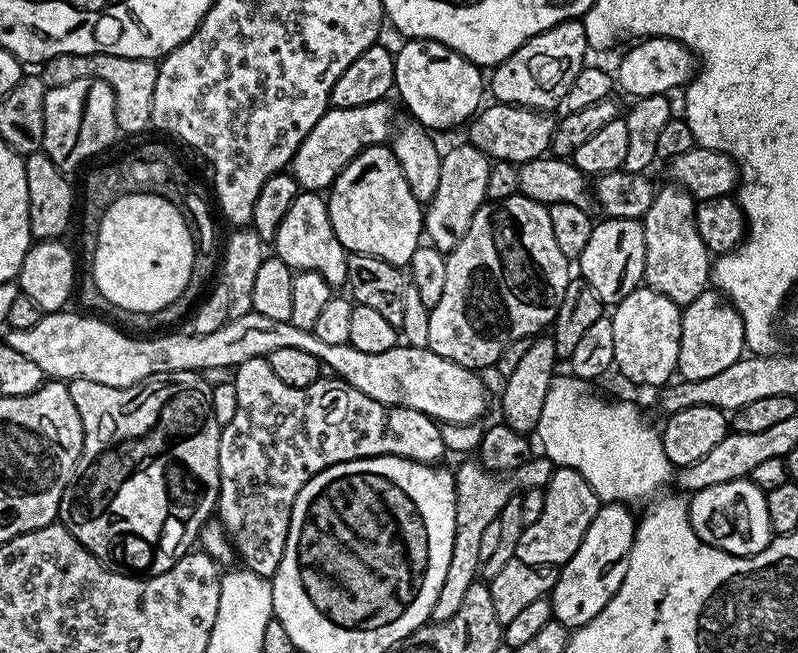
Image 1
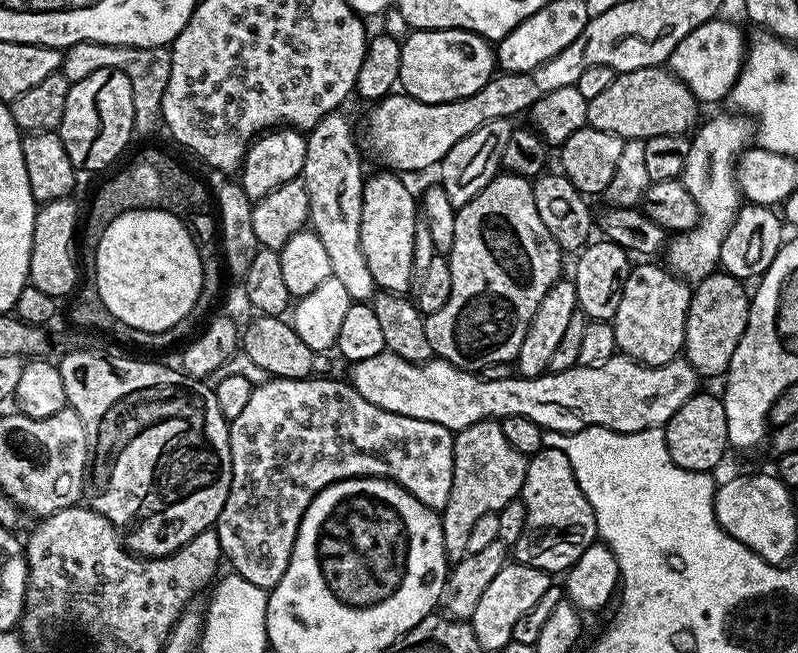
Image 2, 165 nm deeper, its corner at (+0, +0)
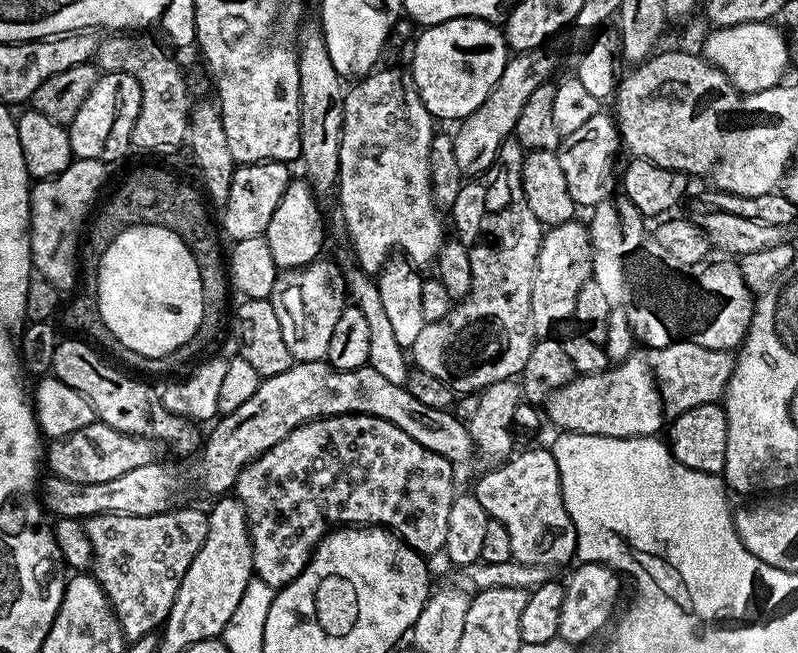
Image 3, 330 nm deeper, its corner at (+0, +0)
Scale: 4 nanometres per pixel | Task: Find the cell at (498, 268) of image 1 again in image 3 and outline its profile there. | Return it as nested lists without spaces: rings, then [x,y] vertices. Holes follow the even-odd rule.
[[[516,139],[502,142],[492,167],[475,182],[465,183],[450,209],[450,220],[452,216],[460,231],[457,232],[459,239],[464,241],[470,254],[470,294],[455,301],[446,318],[438,318],[438,322],[424,325],[422,334],[418,334],[418,342],[414,342],[410,349],[410,356],[414,364],[416,359],[415,367],[419,371],[434,374],[434,378],[446,382],[446,386],[456,394],[480,392],[494,382],[519,377],[526,366],[526,358],[530,358],[534,343],[530,331],[530,294],[534,290],[538,254],[546,232],[540,220],[534,218],[534,210],[530,210],[522,190],[522,162],[525,155],[526,149]]]

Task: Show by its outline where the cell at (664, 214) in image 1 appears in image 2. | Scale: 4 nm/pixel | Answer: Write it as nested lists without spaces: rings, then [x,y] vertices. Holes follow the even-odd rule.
[[[743,114],[731,115],[712,116],[705,124],[703,121],[695,129],[696,137],[693,135],[688,142],[682,179],[686,190],[690,190],[698,206],[700,221],[689,232],[673,235],[666,244],[667,271],[685,282],[705,280],[717,271],[722,242],[742,207],[740,185],[736,182],[734,165],[753,143],[754,124]]]

